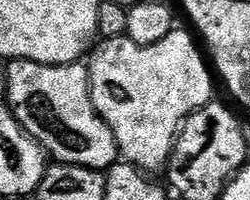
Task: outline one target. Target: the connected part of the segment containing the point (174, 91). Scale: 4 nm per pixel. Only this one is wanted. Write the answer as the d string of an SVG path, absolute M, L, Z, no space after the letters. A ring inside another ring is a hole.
M174 30L166 34L166 38L162 38L162 42L154 42L154 46L138 46L138 42L129 40L127 36L119 36L113 40L101 39L91 49L92 61L87 61L86 64L92 83L92 101L100 117L108 123L110 130L114 130L121 157L146 174L156 174L159 168L160 171L167 169L168 159L172 157L172 147L176 145L176 135L180 133L186 117L214 100L213 69L197 37L191 31L180 31Z

